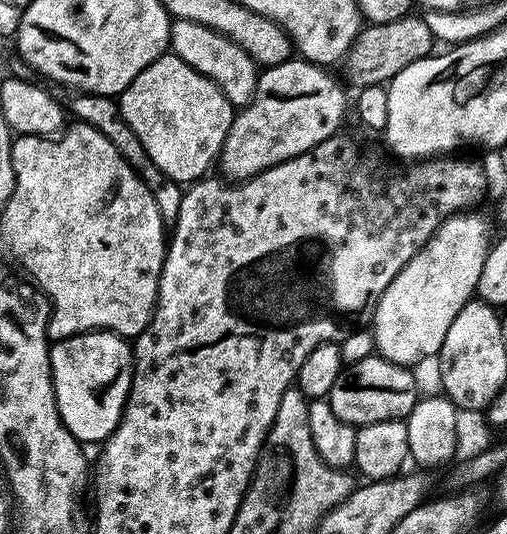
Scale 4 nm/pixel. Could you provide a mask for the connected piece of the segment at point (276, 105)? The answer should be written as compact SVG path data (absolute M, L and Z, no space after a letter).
M302 58L266 67L256 79L254 94L232 121L217 157L229 182L242 182L336 135L349 108L344 90L320 65Z

